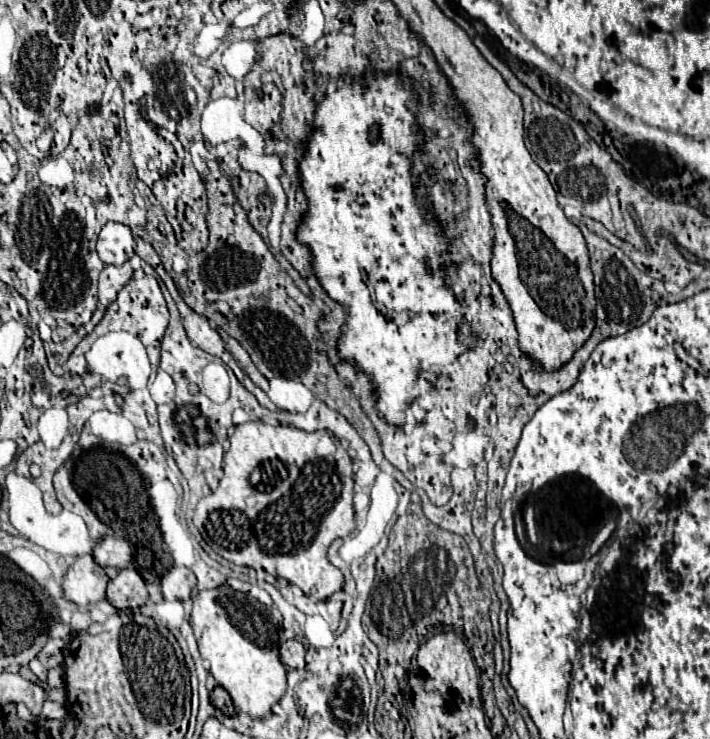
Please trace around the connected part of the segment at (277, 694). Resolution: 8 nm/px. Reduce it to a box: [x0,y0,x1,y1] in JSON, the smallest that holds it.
[190,586,286,718]

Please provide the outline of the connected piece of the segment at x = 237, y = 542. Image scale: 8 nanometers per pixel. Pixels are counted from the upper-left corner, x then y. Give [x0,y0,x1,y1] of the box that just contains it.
[192,422,356,600]

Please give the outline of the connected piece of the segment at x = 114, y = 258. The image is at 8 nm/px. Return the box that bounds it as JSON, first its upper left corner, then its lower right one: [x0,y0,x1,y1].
[98,222,134,266]

